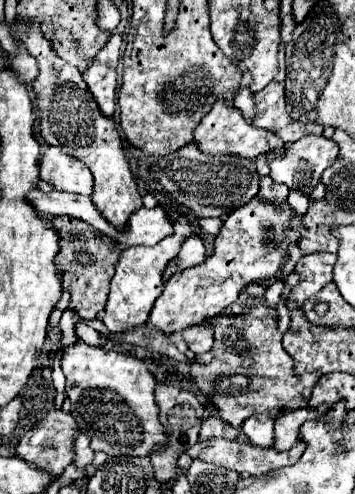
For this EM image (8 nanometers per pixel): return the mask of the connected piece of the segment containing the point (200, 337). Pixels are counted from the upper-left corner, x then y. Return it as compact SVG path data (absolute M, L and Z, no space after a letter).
M197 326L183 332L183 340L187 342L193 354L207 352L213 346L213 330L209 326Z

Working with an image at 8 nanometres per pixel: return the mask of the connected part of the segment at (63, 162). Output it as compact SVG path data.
M49 146L47 152L39 160L39 176L47 184L51 184L55 190L61 192L73 192L91 196L93 194L93 176L81 160L67 156L61 148Z

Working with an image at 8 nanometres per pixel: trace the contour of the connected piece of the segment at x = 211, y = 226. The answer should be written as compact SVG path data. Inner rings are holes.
M205 218L198 220L199 226L207 233L216 236L223 224L220 218Z

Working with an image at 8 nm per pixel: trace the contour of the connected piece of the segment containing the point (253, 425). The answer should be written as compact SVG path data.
M251 416L241 426L243 434L249 438L251 444L259 448L271 448L273 446L273 418L271 416Z

